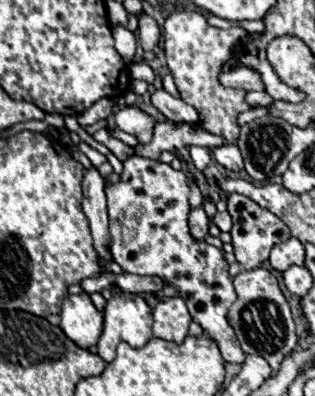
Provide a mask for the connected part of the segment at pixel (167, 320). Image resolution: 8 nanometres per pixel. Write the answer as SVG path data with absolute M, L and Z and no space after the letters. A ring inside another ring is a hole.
M180 296L164 298L154 308L154 336L182 344L182 340L188 336L190 320L190 312Z

